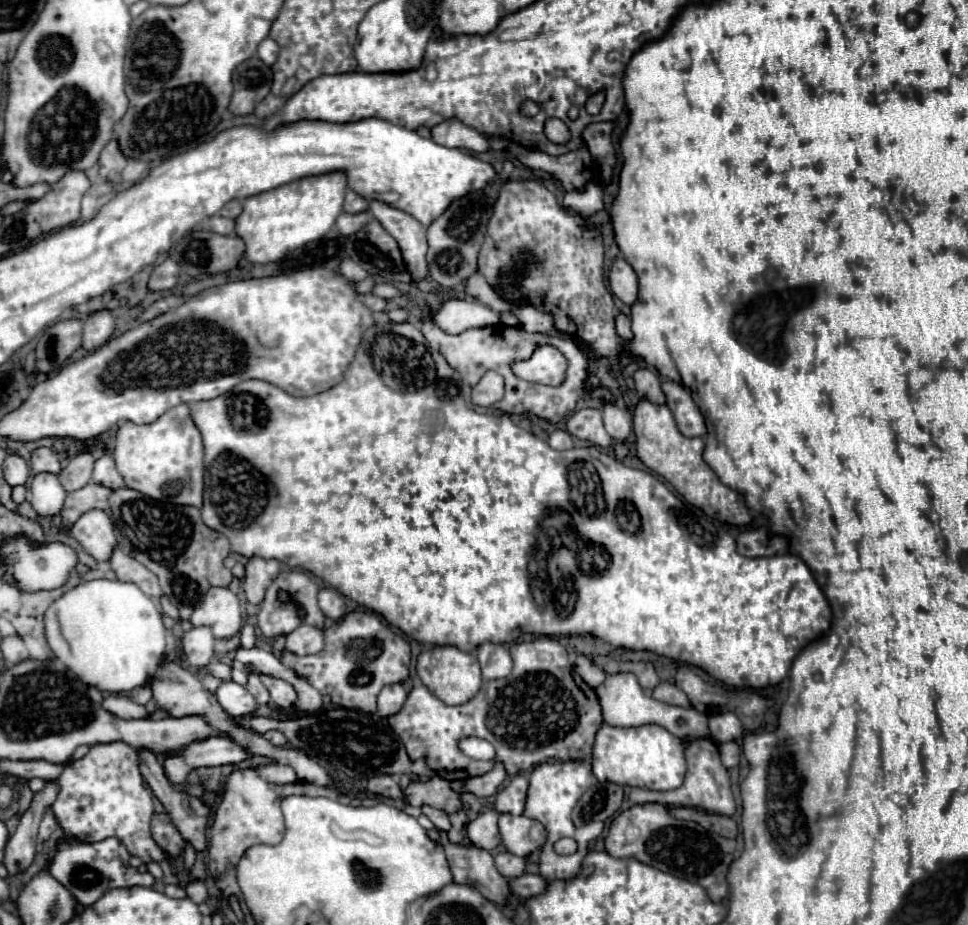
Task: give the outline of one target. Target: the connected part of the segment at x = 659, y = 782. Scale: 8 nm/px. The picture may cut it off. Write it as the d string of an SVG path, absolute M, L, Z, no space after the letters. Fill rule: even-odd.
M602 725L594 739L592 773L598 781L614 781L618 785L656 791L676 789L682 785L686 773L684 741L680 741L660 725L642 725L630 729Z

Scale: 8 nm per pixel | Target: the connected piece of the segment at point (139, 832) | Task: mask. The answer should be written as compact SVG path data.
M106 743L90 747L88 755L70 761L58 779L58 797L52 805L56 823L68 839L94 843L116 837L130 855L144 863L172 861L172 857L152 839L150 819L154 815L154 795L144 783L138 763L138 751L126 743Z

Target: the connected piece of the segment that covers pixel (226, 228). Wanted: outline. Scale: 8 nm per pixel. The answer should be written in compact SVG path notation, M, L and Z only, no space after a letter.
M220 215L210 217L208 225L210 225L210 231L214 231L218 235L232 235L234 233L234 221L226 219L226 217L220 217Z

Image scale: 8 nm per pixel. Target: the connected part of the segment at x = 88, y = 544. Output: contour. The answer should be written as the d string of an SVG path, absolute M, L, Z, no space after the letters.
M100 509L84 513L74 523L70 533L98 563L110 561L110 553L114 553L114 549L118 547L112 519Z

